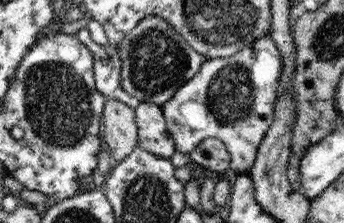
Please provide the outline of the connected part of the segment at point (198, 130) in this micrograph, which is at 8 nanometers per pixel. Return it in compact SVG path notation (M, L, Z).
M257 38L252 45L246 45L240 52L226 58L205 60L192 79L187 79L184 86L178 88L174 96L165 102L162 114L168 132L175 142L175 150L192 153L205 138L219 138L225 142L230 152L230 168L237 174L250 172L257 158L257 150L265 138L276 114L275 102L278 100L279 80L283 71L283 60L273 39Z

